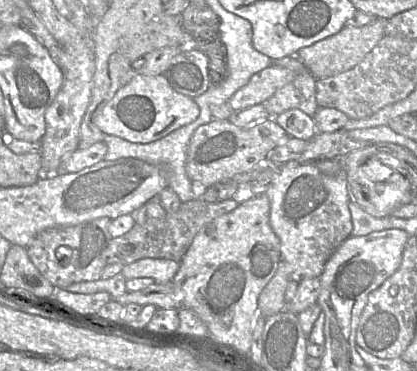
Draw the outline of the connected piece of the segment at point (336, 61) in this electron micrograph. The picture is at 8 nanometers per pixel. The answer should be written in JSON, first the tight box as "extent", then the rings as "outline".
{"extent":[297,17,387,79],"outline":[[[376,17],[362,27],[345,26],[336,34],[302,48],[297,57],[317,79],[335,76],[353,68],[364,59],[384,37],[386,24],[387,19]]]}

